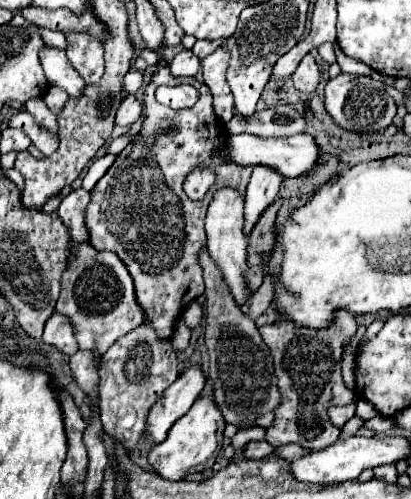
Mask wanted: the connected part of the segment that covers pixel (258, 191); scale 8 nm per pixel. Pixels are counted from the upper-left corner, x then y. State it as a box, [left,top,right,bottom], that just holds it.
[243,167,283,235]

